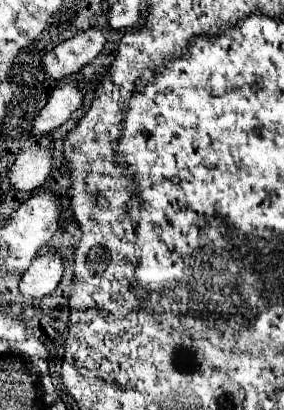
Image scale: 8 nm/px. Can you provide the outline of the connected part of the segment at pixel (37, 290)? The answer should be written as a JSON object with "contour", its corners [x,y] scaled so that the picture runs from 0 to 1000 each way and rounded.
{"contour":[[[169,617],[113,637],[99,661],[77,666],[77,680],[63,695],[70,715],[92,729],[92,744],[120,744],[148,724],[190,715],[218,676],[218,646],[225,637],[204,617]]]}

